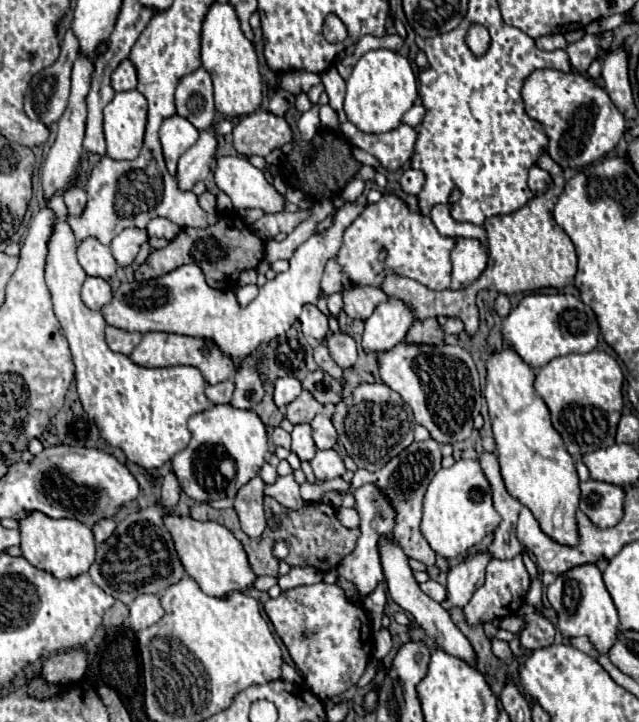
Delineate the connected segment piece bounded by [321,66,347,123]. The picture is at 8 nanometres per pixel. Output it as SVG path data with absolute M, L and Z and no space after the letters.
M333 66L321 74L321 80L323 80L325 92L329 96L329 106L337 112L340 123L345 122L347 120L346 113L343 110L343 98L346 94L345 80L339 76L339 72Z

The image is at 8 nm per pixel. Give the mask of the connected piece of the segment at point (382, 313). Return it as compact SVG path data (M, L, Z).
M389 298L379 304L371 318L365 320L363 332L363 350L365 354L381 354L397 346L409 326L413 324L411 310L397 298Z

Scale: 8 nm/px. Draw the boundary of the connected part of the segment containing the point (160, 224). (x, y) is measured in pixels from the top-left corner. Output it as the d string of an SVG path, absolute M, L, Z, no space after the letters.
M153 218L147 224L147 232L149 232L149 236L157 236L157 238L171 240L171 238L175 238L181 232L181 228L175 222L167 220L167 218Z

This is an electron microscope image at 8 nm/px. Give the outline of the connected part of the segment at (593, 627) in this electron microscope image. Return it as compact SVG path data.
M585 564L557 576L557 580L547 588L547 598L559 616L557 628L565 638L587 636L599 654L605 654L605 656L609 654L611 646L617 642L617 634L621 628L619 628L615 604L603 584L603 578L597 566Z

